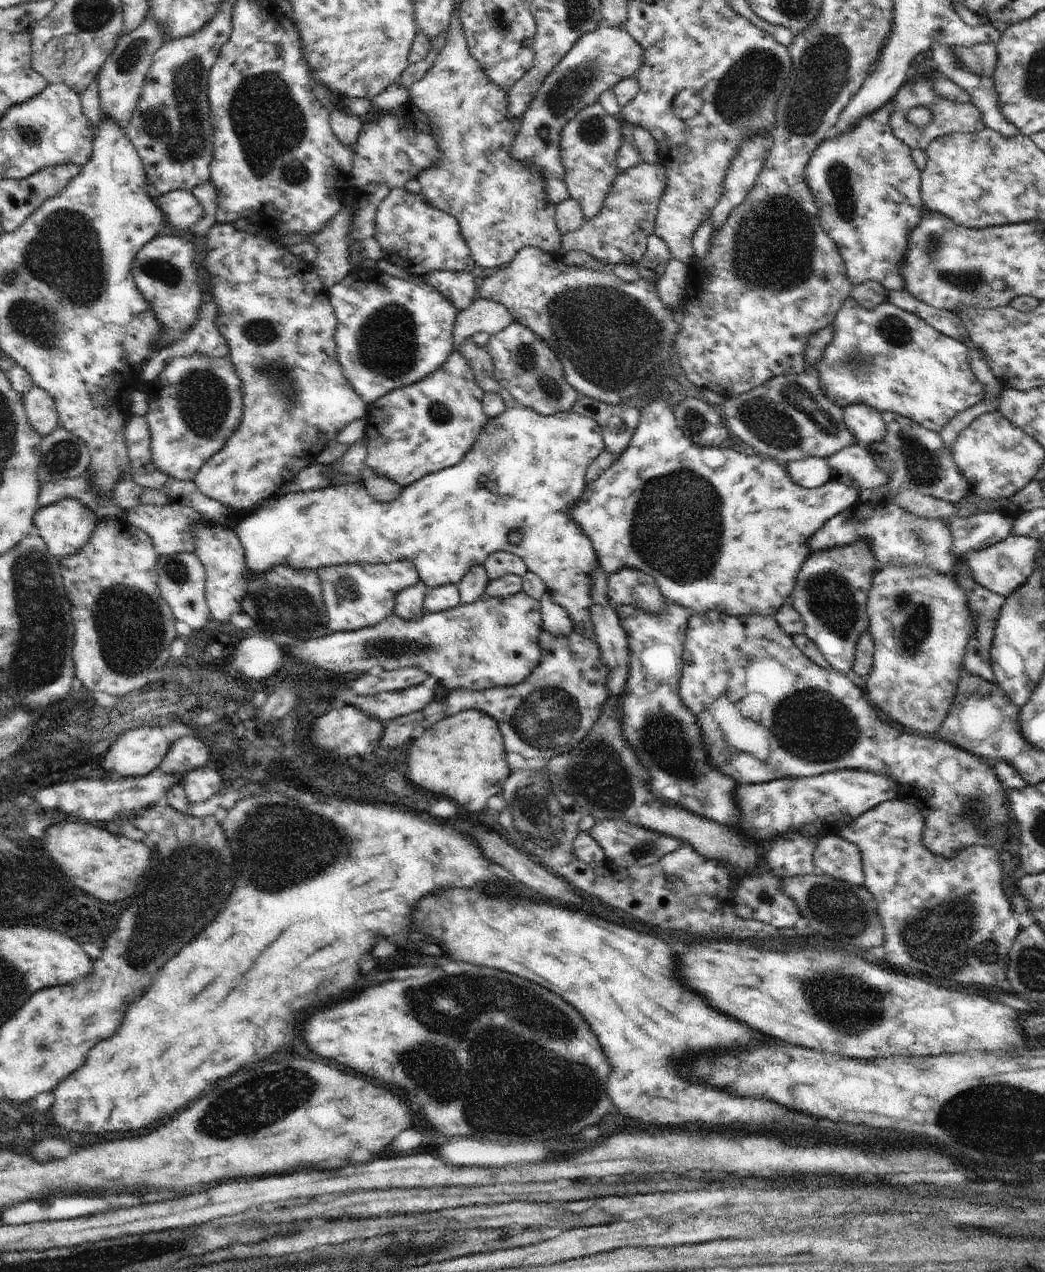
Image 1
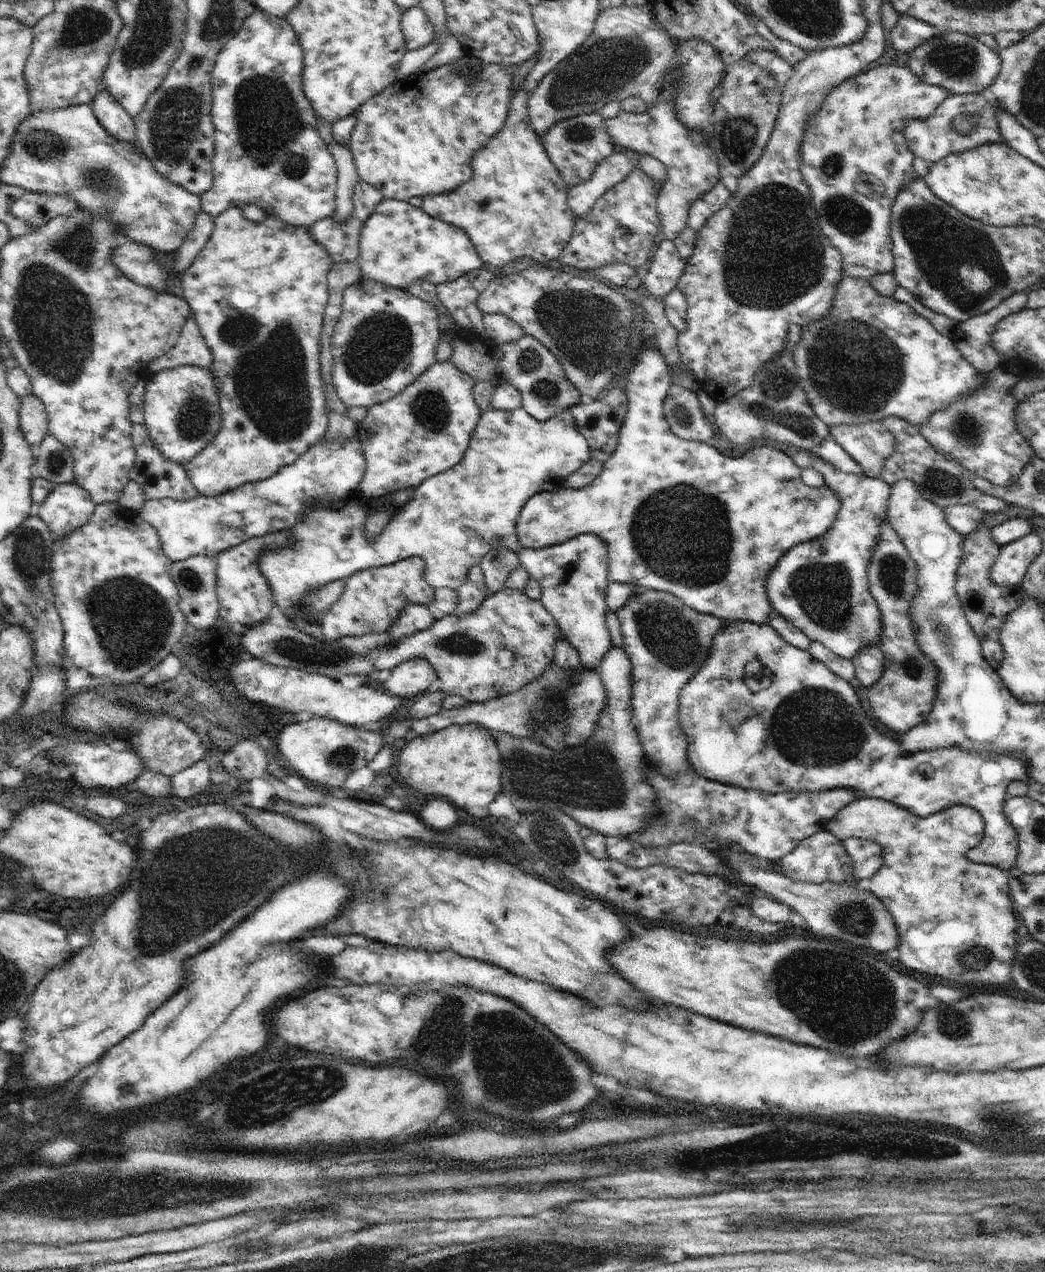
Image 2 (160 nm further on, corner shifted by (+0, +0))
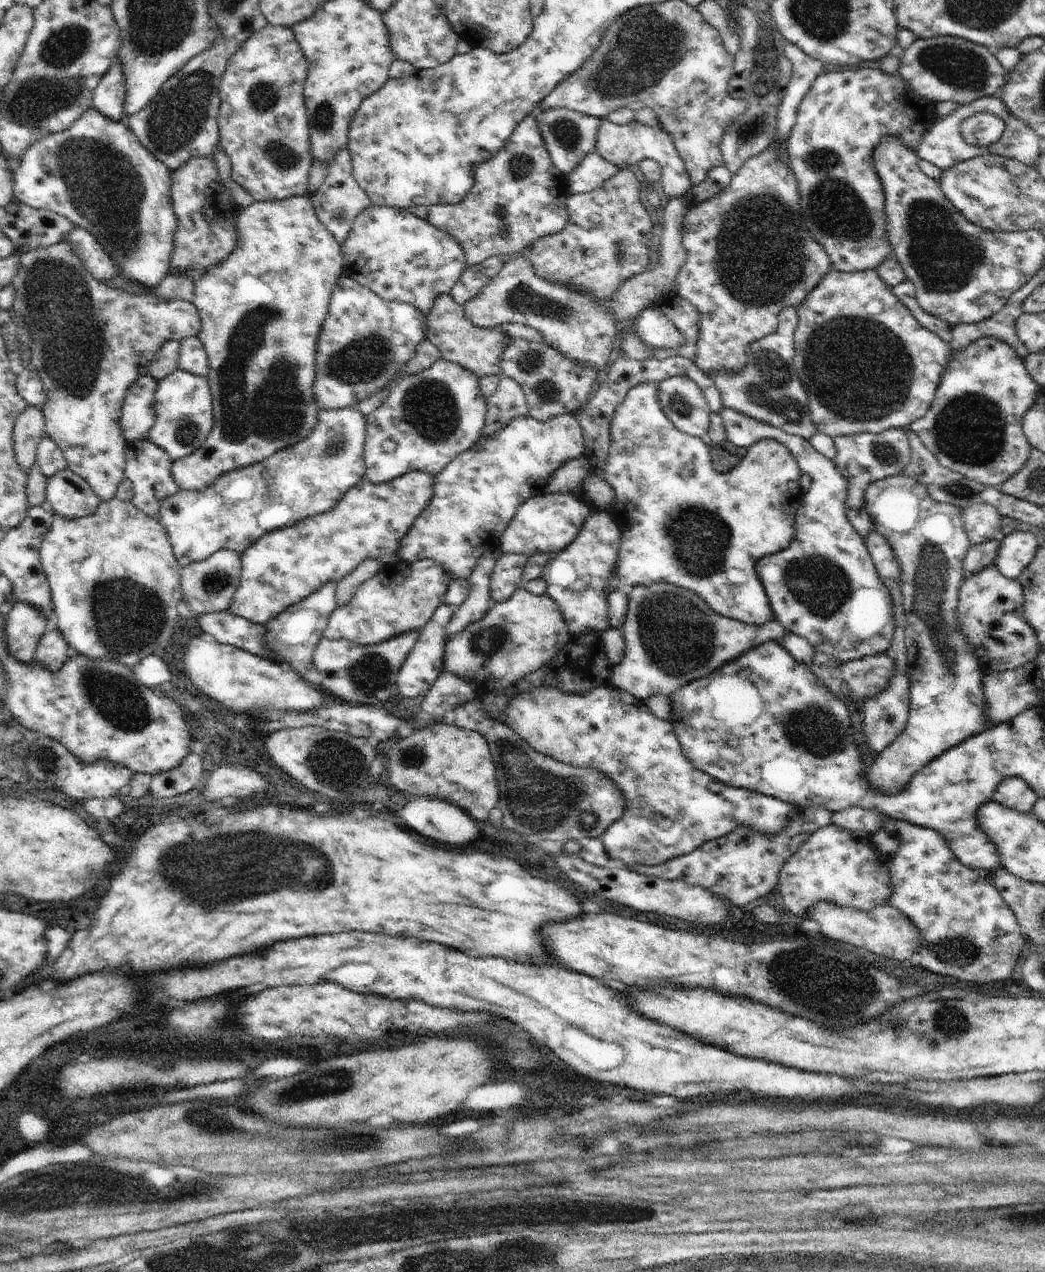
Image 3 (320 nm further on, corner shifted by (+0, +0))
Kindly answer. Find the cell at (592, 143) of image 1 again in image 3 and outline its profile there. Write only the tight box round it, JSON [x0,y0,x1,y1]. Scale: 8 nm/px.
[535,107,601,175]

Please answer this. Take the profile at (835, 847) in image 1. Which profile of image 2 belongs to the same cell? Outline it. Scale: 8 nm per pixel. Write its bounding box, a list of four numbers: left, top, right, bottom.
[843,838,883,885]

